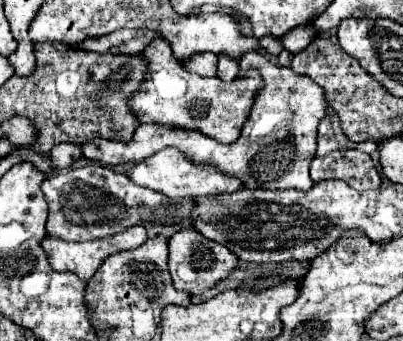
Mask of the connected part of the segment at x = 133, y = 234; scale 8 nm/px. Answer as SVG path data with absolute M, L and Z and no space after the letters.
M136 224L132 228L126 228L124 232L118 232L114 236L106 236L104 240L90 240L90 242L62 242L58 238L52 238L52 236L46 236L42 240L42 248L44 252L48 254L48 260L52 264L54 270L58 272L74 272L78 274L82 280L90 280L90 276L102 266L102 262L114 254L114 252L120 252L120 250L130 250L130 248L138 248L138 244L142 244L144 240L148 238L146 234L146 228L142 224Z

